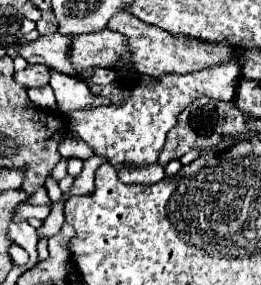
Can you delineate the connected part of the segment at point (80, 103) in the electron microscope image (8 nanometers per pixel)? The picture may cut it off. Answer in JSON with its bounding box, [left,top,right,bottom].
[49,71,109,113]

